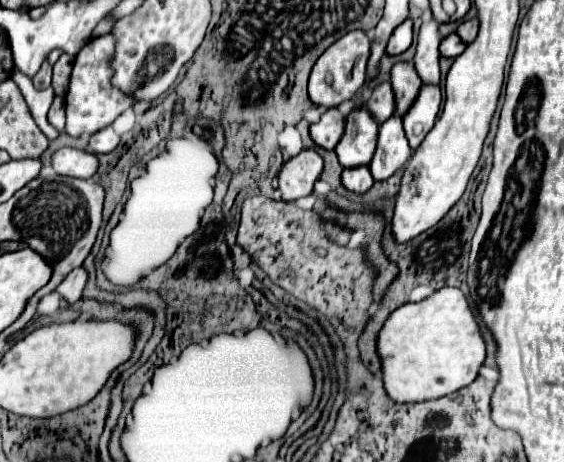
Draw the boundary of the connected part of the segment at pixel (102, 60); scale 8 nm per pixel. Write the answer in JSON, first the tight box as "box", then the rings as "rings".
{"box":[64,35,136,137],"rings":[[[104,35],[88,41],[80,49],[80,53],[74,57],[70,87],[66,93],[66,129],[64,131],[68,135],[72,137],[80,137],[82,133],[94,135],[96,131],[108,127],[126,109],[134,107],[136,99],[132,99],[130,93],[124,93],[116,85],[112,85],[114,69],[110,61],[112,61],[114,49],[116,49],[116,39],[112,35]]]}

